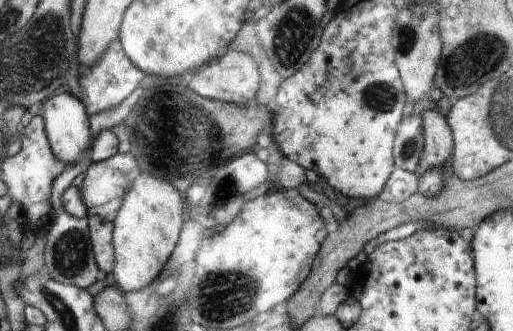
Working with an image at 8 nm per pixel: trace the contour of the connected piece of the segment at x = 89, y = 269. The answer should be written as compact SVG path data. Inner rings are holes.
M90 153L78 161L78 165L67 167L58 175L58 185L54 185L54 209L56 210L56 222L47 231L47 241L44 250L44 259L47 274L54 278L54 281L70 284L82 289L92 287L92 283L98 277L97 261L94 261L94 255L90 251L90 234L89 221L87 218L78 219L70 215L62 205L61 195L64 190L71 186L74 178L78 175L86 174L88 167L91 165Z

